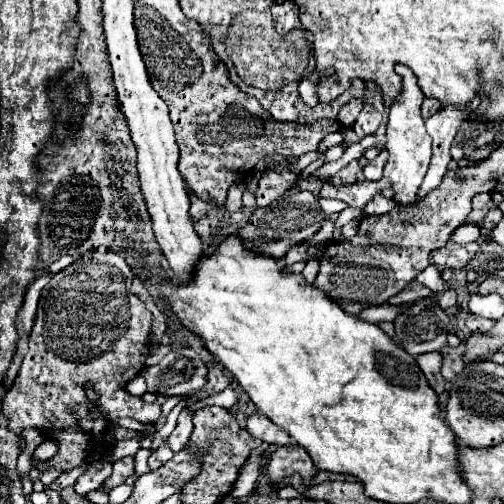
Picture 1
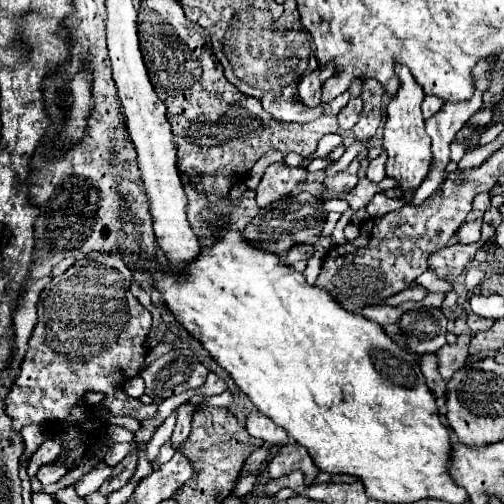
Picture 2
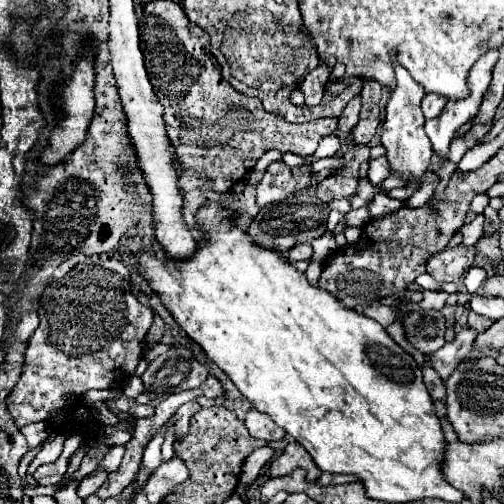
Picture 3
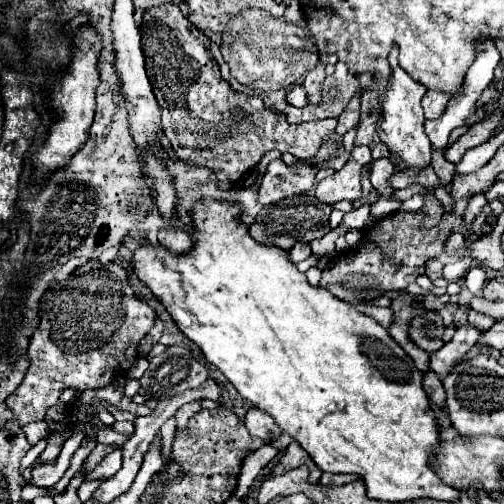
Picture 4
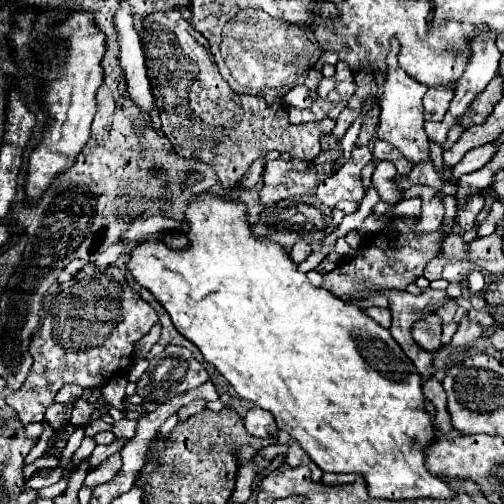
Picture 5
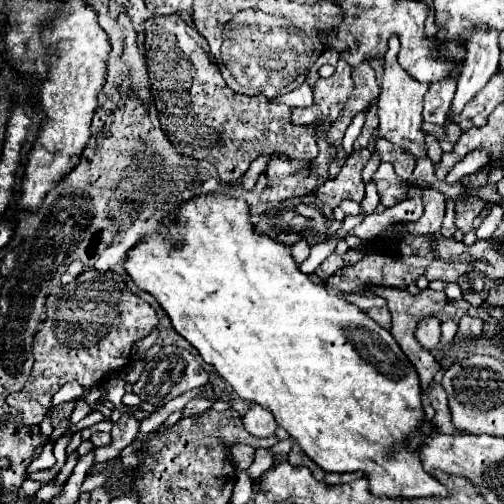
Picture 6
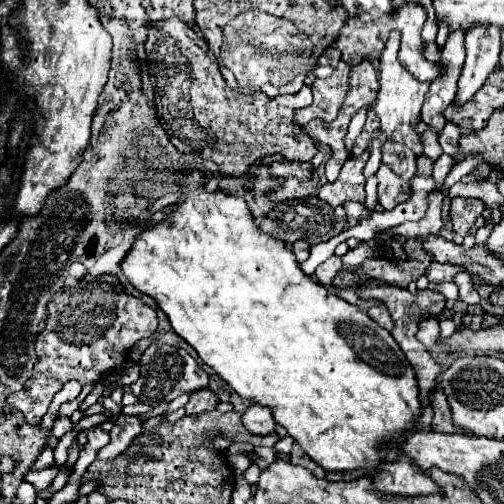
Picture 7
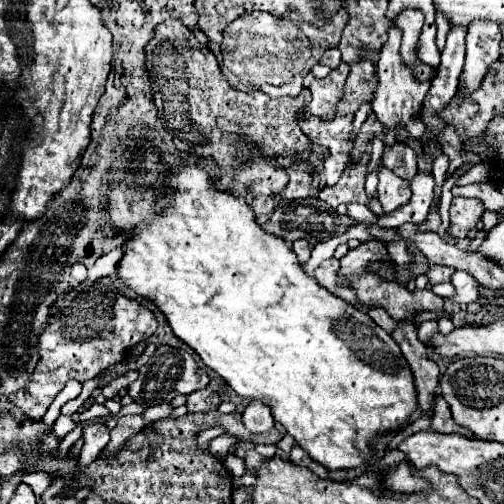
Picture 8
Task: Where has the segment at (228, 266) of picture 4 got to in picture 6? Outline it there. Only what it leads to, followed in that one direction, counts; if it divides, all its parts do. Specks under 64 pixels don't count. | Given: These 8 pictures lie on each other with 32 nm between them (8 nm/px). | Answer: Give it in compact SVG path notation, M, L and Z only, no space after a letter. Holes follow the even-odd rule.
M198 192L192 198L188 198L174 220L174 226L160 226L154 232L148 232L142 236L140 242L134 244L134 248L128 252L128 258L124 262L124 272L132 278L132 282L146 290L156 298L156 302L164 308L164 312L170 316L170 322L174 330L186 338L202 356L206 364L210 364L234 390L240 398L250 400L254 404L260 404L268 408L276 422L300 444L300 448L326 472L364 472L370 480L370 492L374 496L386 496L386 498L422 498L422 496L448 496L448 490L428 472L424 472L420 458L406 450L406 442L412 434L422 432L424 424L424 412L420 406L420 382L418 374L412 368L410 360L402 354L400 346L392 338L392 334L378 326L368 314L364 314L358 306L346 302L342 296L330 294L322 284L312 284L312 280L300 272L296 260L292 258L292 252L288 246L264 236L256 234L254 224L250 222L248 204L244 198L232 198L226 194L204 194Z

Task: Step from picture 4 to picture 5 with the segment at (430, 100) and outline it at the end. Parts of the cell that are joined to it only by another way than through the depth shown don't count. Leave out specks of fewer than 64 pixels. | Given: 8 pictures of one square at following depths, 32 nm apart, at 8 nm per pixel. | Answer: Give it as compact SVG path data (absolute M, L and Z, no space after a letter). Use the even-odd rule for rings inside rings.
M432 86L423 97L424 119L440 122L444 118L444 112L448 110L448 104L454 96L454 86Z

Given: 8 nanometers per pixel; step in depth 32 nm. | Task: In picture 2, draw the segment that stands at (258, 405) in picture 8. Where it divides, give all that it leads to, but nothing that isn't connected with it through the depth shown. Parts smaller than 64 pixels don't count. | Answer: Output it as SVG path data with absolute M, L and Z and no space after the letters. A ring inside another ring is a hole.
M252 410L246 418L246 428L254 438L260 438L268 444L288 444L288 434L284 428L276 426L268 416L258 410Z

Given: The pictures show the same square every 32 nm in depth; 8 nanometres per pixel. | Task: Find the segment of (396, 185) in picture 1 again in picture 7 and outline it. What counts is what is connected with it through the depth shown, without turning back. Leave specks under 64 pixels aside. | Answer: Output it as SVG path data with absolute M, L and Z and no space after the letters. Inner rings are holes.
M392 32L386 48L380 56L380 90L374 102L374 112L380 120L380 130L386 138L392 138L394 142L400 142L408 148L414 150L416 156L422 156L422 142L420 136L414 132L414 126L420 122L420 110L422 110L422 102L424 102L424 94L428 92L428 82L420 82L416 80L398 60L398 48L400 48L400 32Z

